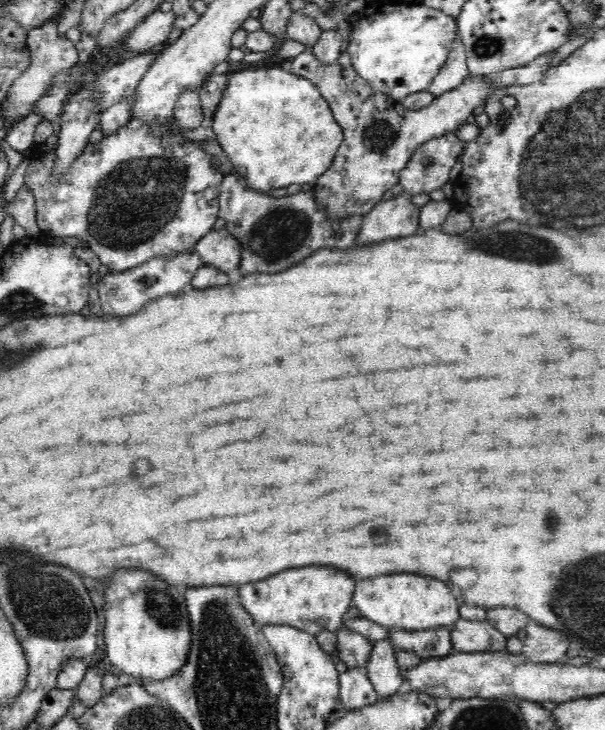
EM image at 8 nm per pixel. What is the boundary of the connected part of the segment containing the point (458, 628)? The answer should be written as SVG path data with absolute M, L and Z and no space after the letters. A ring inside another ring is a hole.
M458 620L458 624L452 630L452 642L454 652L462 654L474 654L474 652L492 652L492 650L504 650L506 652L506 640L508 636L496 630L488 622L472 622L472 620Z

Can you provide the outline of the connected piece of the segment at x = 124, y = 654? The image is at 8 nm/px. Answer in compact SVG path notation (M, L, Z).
M118 572L104 590L104 642L112 666L132 678L168 680L188 666L192 628L184 596L150 572Z

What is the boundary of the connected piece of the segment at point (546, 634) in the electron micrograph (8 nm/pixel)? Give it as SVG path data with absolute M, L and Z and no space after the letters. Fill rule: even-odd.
M534 620L528 622L526 638L522 640L522 644L524 644L524 656L528 656L536 664L562 662L572 646L570 638L564 636L560 630L550 630Z

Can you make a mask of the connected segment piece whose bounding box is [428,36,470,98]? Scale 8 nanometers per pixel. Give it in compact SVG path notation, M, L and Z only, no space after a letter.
M458 36L454 40L454 46L452 46L452 52L450 52L448 62L444 64L444 68L440 70L440 74L436 76L436 80L432 82L432 86L428 88L428 92L432 96L440 98L442 94L458 88L468 76L470 76L470 70L468 70L468 54L466 54L466 48L462 44L462 38Z

